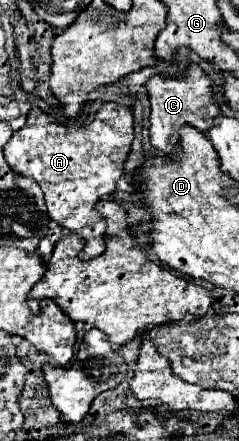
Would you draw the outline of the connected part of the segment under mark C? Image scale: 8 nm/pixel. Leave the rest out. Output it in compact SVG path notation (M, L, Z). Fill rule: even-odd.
M190 65L182 79L176 77L162 77L156 75L148 81L148 93L152 103L152 115L150 115L150 141L156 149L170 155L172 149L180 143L178 131L184 125L192 125L198 131L208 131L216 117L220 115L218 101L214 101L214 81L206 77L206 73L198 65Z

